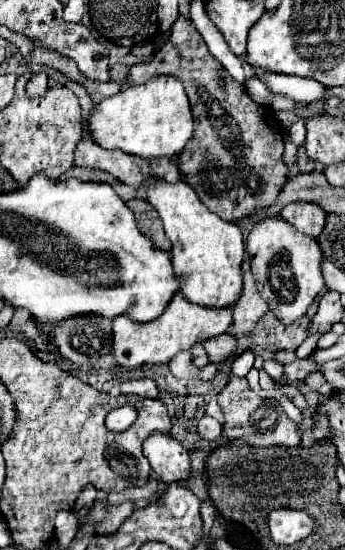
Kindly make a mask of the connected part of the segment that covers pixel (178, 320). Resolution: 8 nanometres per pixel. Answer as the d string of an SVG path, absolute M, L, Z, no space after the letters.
M175 294L171 304L165 308L159 320L151 324L135 324L127 316L113 320L113 356L115 364L127 370L139 368L143 364L169 364L179 352L191 350L197 342L225 334L233 322L231 308L199 308L197 304L187 304L181 294Z

